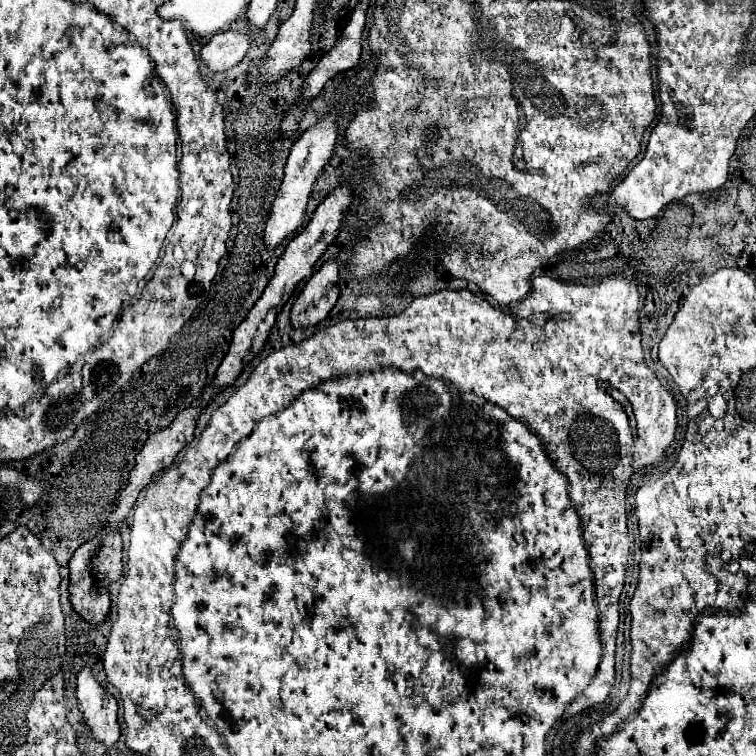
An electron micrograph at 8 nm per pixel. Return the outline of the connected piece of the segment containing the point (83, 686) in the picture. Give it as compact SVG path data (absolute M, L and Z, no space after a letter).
M87 665L77 675L77 701L85 723L91 727L97 741L113 745L119 739L117 701L97 681L93 669Z

